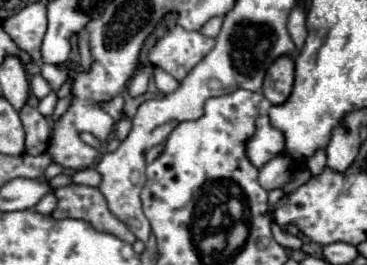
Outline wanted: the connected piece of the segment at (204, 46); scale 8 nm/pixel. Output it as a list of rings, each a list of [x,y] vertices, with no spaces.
[[[172,26],[148,50],[148,60],[172,74],[178,82],[214,48],[214,38],[200,32],[188,32],[182,26]]]

